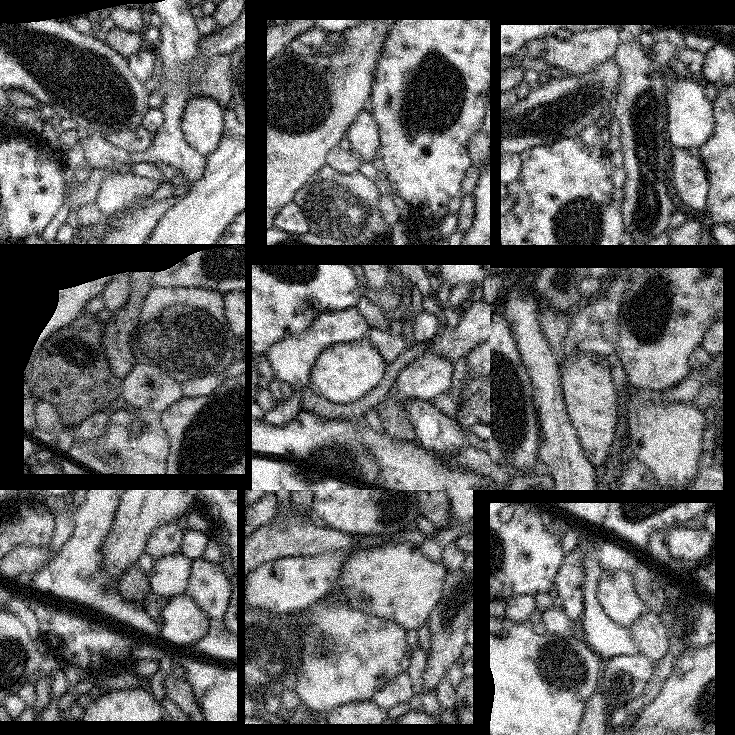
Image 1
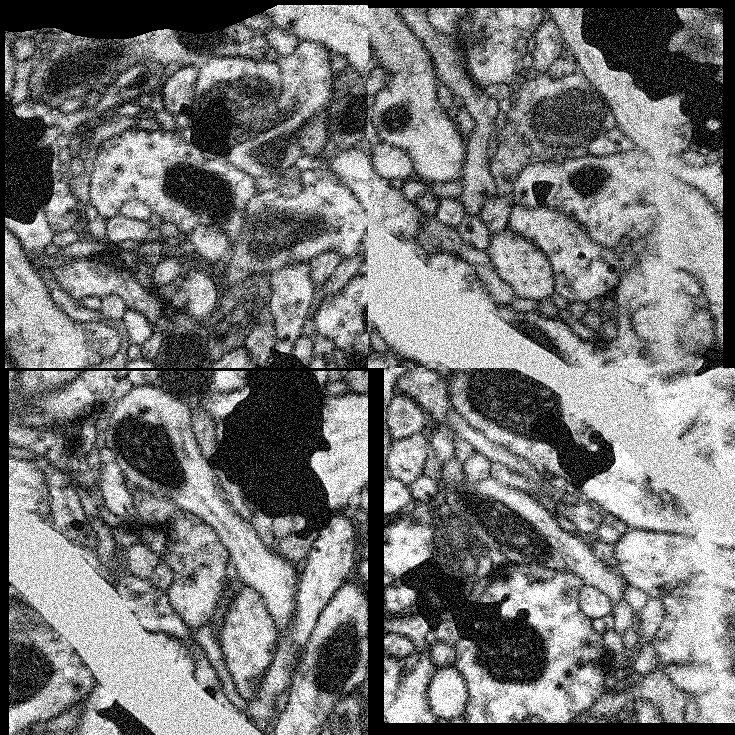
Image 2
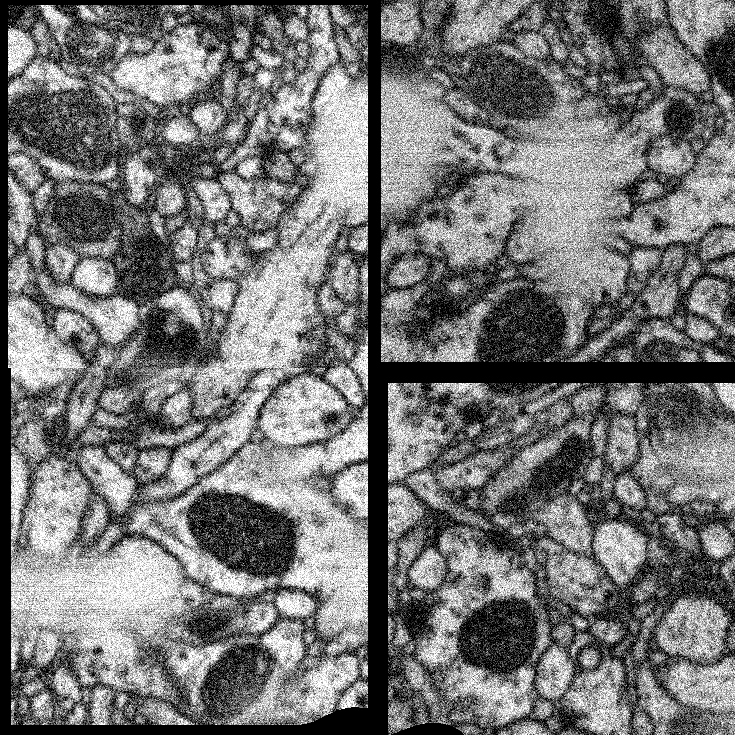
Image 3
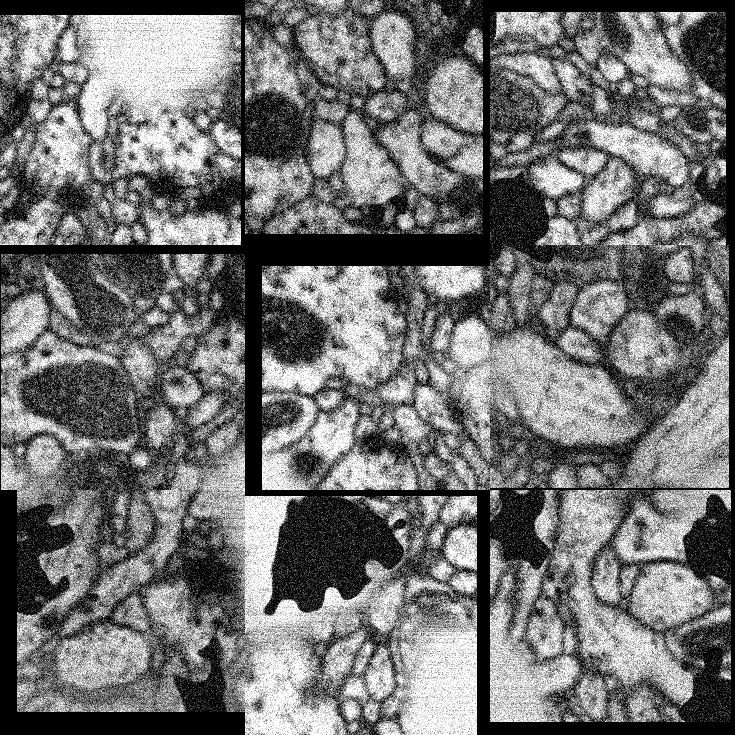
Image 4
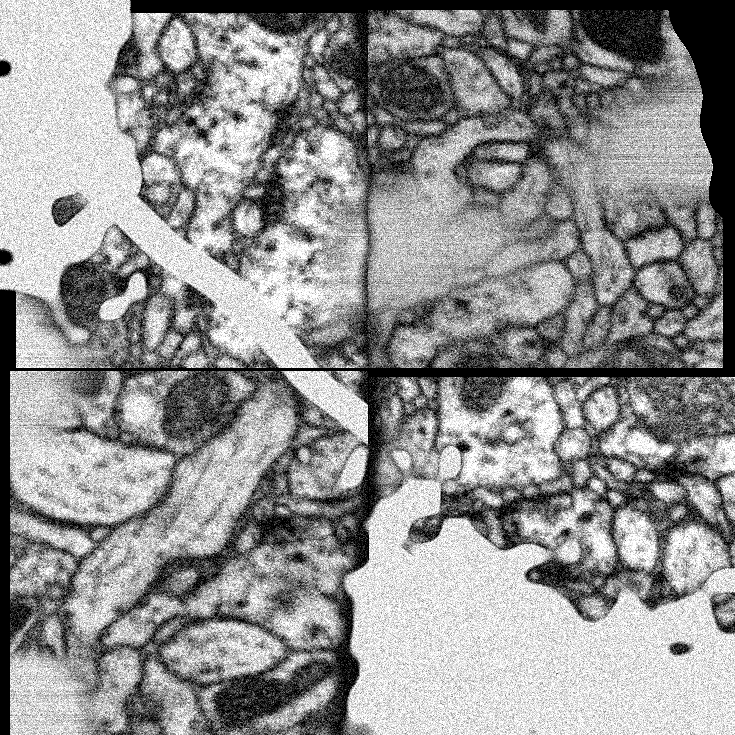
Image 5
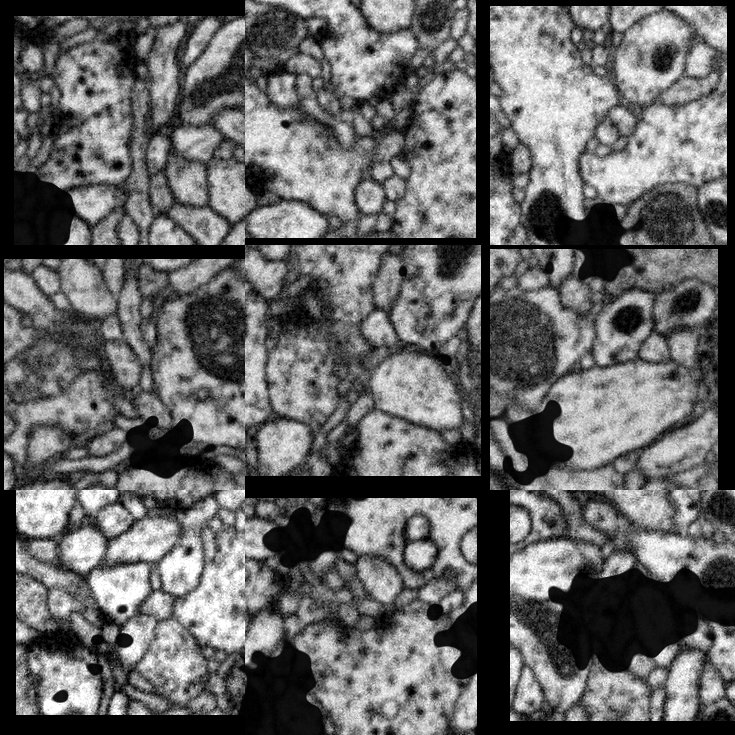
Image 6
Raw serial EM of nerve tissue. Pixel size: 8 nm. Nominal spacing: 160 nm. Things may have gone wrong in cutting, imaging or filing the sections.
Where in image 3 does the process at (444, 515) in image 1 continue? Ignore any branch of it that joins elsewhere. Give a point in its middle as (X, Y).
(340, 375)

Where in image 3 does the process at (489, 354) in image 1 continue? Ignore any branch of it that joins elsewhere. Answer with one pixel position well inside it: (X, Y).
(643, 261)

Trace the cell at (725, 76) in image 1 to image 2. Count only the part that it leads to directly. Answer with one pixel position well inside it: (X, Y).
(391, 496)

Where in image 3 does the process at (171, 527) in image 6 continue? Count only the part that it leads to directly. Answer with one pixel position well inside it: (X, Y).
(676, 727)

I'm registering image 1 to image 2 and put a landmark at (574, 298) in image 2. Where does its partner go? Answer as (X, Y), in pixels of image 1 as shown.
(293, 386)

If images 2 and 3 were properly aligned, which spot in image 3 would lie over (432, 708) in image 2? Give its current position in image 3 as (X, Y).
(563, 696)

